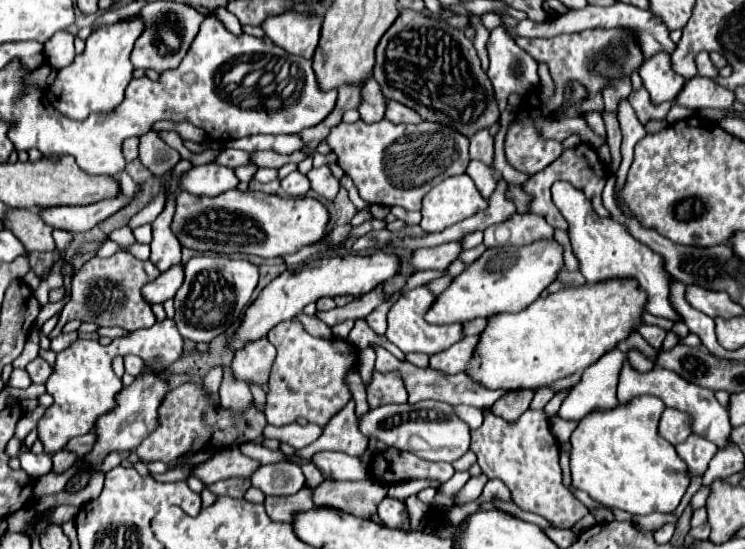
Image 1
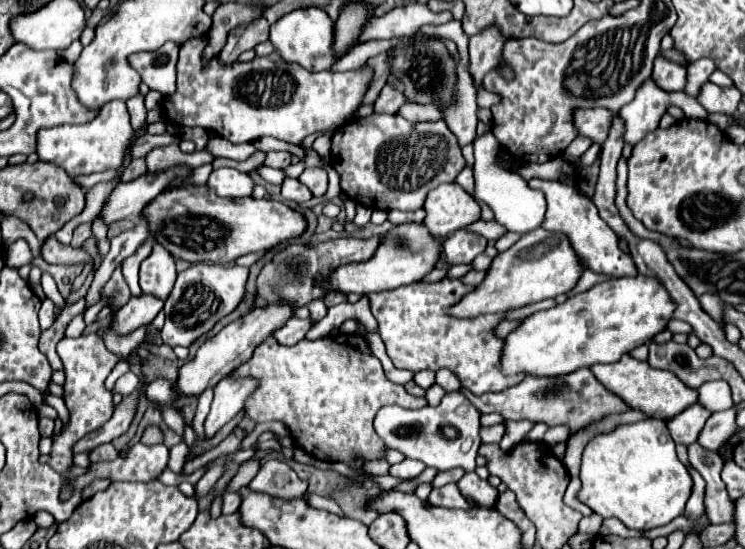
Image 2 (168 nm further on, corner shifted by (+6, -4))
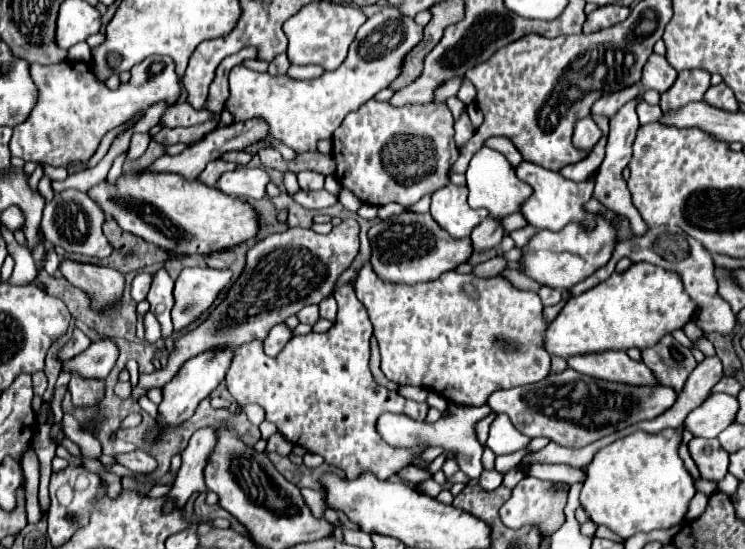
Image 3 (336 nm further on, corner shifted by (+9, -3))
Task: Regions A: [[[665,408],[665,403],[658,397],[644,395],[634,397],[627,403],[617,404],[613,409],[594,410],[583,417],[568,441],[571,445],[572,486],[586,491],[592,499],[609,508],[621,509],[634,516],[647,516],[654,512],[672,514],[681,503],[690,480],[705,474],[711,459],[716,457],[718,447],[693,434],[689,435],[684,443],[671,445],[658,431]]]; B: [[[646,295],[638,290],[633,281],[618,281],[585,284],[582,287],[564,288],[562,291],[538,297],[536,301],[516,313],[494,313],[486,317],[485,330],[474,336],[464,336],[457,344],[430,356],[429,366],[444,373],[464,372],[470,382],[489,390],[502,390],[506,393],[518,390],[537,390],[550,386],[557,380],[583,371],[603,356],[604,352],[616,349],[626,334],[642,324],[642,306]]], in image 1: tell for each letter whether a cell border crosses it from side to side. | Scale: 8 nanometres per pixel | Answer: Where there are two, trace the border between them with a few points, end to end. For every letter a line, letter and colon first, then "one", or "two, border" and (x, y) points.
A: two, border (675, 446), (674, 450), (685, 464), (685, 473), (690, 479)
B: two, border (478, 336), (477, 342), (464, 366), (464, 371)

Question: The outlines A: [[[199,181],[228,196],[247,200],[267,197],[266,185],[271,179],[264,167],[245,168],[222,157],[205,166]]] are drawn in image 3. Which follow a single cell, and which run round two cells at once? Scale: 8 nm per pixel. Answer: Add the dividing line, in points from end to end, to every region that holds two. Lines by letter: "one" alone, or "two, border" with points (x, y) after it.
A: two, border (238, 166), (235, 169), (225, 171), (217, 179), (214, 184), (215, 186)

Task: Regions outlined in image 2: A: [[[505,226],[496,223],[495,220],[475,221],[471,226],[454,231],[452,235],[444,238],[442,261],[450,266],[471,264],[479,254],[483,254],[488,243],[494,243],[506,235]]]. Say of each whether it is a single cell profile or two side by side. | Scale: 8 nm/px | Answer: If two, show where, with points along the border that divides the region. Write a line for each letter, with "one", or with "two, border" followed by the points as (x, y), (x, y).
A: two, border (465, 229), (481, 234), (489, 242)

